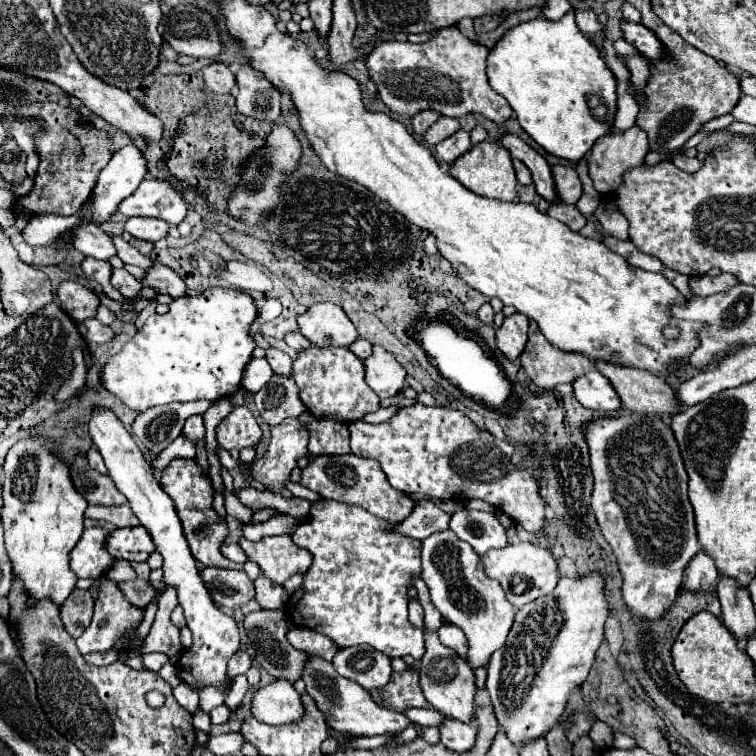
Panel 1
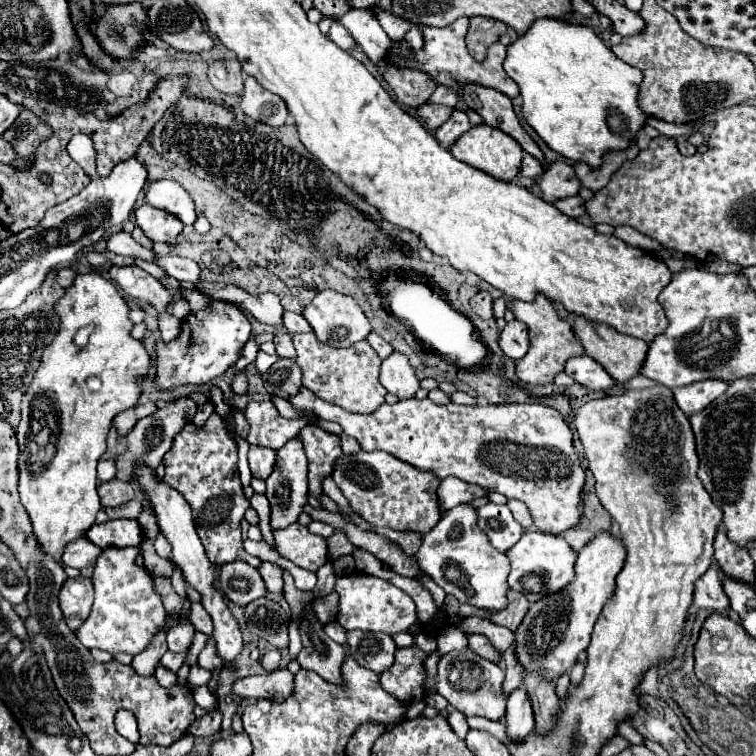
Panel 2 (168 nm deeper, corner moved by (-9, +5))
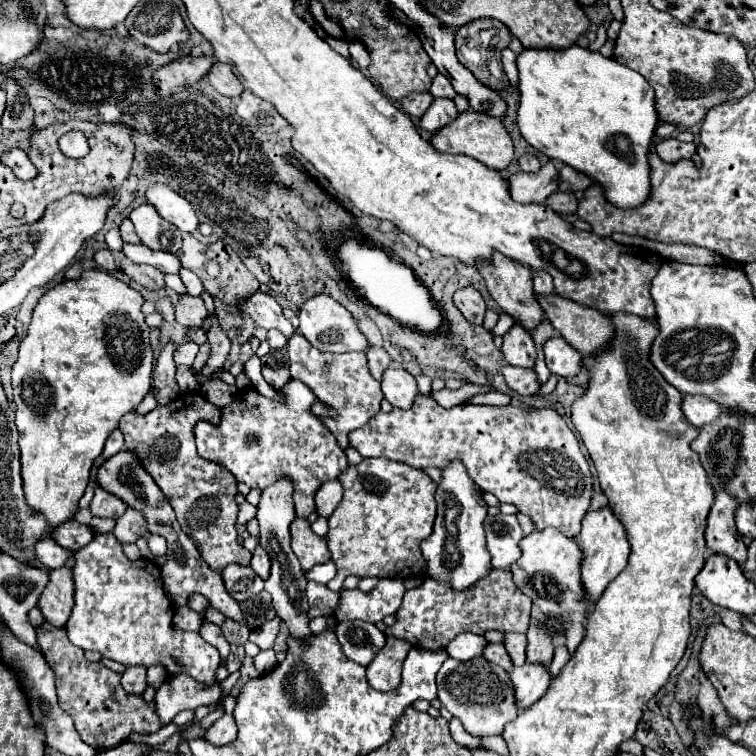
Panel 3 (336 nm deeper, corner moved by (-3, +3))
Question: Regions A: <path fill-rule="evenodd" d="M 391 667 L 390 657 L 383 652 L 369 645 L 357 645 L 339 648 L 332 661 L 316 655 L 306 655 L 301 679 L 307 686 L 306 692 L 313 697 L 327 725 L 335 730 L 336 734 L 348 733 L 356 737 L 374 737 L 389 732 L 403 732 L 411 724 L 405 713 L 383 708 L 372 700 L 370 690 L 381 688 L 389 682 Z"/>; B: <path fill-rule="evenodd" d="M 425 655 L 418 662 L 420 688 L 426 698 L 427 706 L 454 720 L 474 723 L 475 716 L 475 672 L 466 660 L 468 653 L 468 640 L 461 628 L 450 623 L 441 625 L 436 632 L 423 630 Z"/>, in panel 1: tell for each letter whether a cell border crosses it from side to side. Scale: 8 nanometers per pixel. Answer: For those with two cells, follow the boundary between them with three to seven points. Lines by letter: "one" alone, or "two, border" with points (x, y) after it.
A: two, border (332, 661), (334, 669), (340, 675), (352, 679), (369, 691)
B: two, border (436, 631), (437, 637), (445, 645), (465, 659)

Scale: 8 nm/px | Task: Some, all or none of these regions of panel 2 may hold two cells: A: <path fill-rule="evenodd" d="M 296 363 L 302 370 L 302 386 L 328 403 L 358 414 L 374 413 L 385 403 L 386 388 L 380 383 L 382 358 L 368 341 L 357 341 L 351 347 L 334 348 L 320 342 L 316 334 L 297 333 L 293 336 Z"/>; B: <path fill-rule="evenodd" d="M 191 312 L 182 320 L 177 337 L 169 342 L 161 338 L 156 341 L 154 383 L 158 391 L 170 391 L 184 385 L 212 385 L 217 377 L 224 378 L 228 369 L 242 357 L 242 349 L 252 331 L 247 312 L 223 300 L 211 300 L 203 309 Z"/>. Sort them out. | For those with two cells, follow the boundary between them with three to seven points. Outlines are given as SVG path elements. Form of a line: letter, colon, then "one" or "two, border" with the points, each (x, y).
A: one
B: one

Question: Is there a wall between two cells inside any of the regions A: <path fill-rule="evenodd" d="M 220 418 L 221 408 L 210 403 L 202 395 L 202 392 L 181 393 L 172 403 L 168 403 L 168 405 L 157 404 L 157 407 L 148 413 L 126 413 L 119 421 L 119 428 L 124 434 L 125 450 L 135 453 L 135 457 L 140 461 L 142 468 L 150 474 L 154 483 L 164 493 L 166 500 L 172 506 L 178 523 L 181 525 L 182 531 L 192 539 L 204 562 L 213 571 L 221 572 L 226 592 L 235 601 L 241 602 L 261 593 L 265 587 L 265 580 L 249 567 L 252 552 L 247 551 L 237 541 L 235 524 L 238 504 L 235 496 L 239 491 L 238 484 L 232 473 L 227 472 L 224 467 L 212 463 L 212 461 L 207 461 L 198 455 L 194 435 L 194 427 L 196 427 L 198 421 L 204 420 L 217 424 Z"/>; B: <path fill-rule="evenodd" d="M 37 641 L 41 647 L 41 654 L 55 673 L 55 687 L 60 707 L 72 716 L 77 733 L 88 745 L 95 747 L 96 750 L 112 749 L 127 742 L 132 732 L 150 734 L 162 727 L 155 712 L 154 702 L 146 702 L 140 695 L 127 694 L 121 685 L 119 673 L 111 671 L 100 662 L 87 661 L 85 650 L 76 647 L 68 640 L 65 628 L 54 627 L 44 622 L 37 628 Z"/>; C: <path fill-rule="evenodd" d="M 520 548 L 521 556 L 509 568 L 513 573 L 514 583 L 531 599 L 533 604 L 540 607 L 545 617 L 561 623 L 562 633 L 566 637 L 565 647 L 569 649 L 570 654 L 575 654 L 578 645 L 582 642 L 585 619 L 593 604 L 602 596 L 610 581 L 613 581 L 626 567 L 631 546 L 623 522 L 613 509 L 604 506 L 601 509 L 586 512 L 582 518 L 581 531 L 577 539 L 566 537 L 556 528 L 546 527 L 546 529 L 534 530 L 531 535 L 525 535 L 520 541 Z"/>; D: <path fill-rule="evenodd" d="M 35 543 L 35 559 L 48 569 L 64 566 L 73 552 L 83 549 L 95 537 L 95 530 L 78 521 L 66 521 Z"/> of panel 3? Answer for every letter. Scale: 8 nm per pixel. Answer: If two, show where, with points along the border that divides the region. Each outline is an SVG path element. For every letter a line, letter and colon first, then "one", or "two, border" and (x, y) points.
A: two, border (248, 566), (231, 562), (220, 571)
B: one
C: two, border (576, 539), (582, 551), (580, 564), (581, 583), (587, 598), (593, 603)
D: two, border (49, 536), (61, 545), (72, 552)

